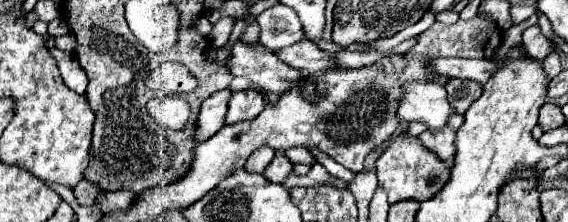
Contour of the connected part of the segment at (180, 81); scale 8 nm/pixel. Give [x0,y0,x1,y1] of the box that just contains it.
[146,63,196,93]

